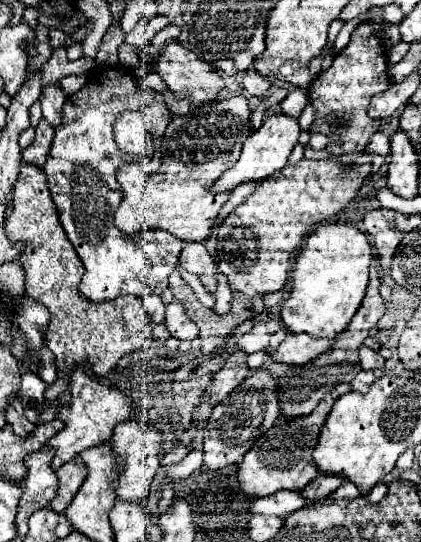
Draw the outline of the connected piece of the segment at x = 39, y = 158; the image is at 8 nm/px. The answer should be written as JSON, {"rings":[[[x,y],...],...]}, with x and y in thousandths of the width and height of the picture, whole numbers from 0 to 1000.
{"rings":[[[97,221],[93,232],[83,236],[83,244],[88,244],[88,251],[83,251],[78,266],[55,277],[55,295],[88,303],[88,306],[102,306],[112,280],[121,273],[121,262],[126,262],[131,236],[121,236],[121,229],[112,229],[112,221]]]}

